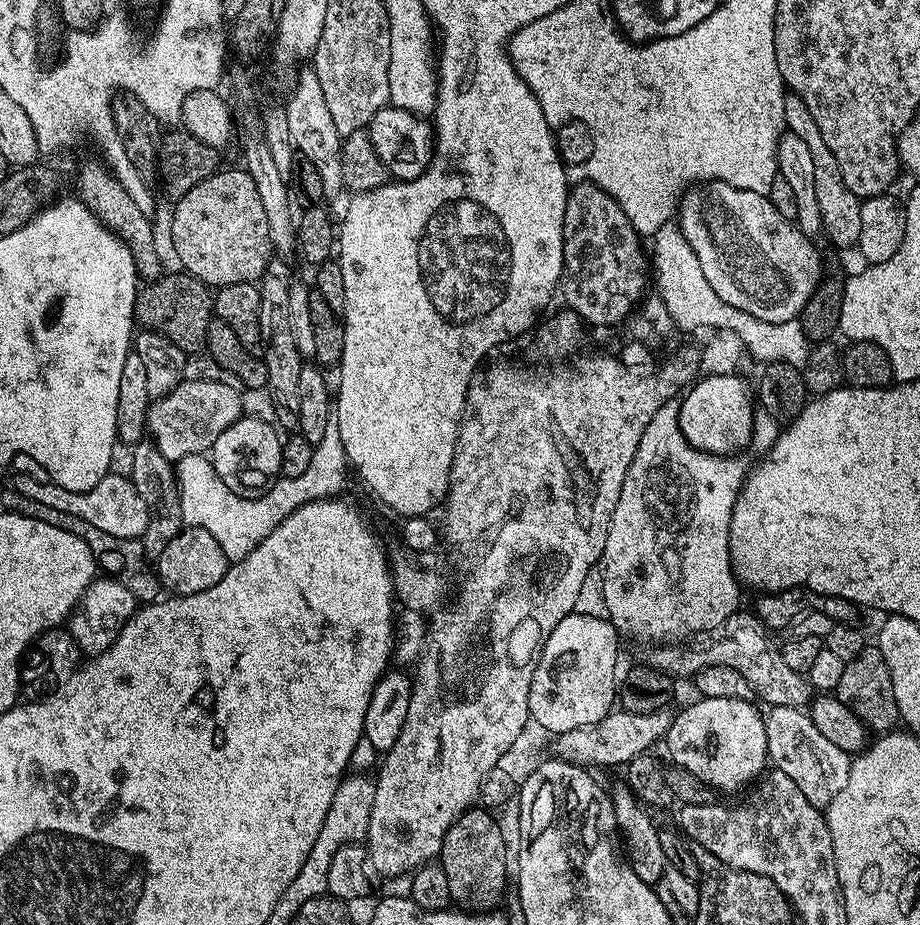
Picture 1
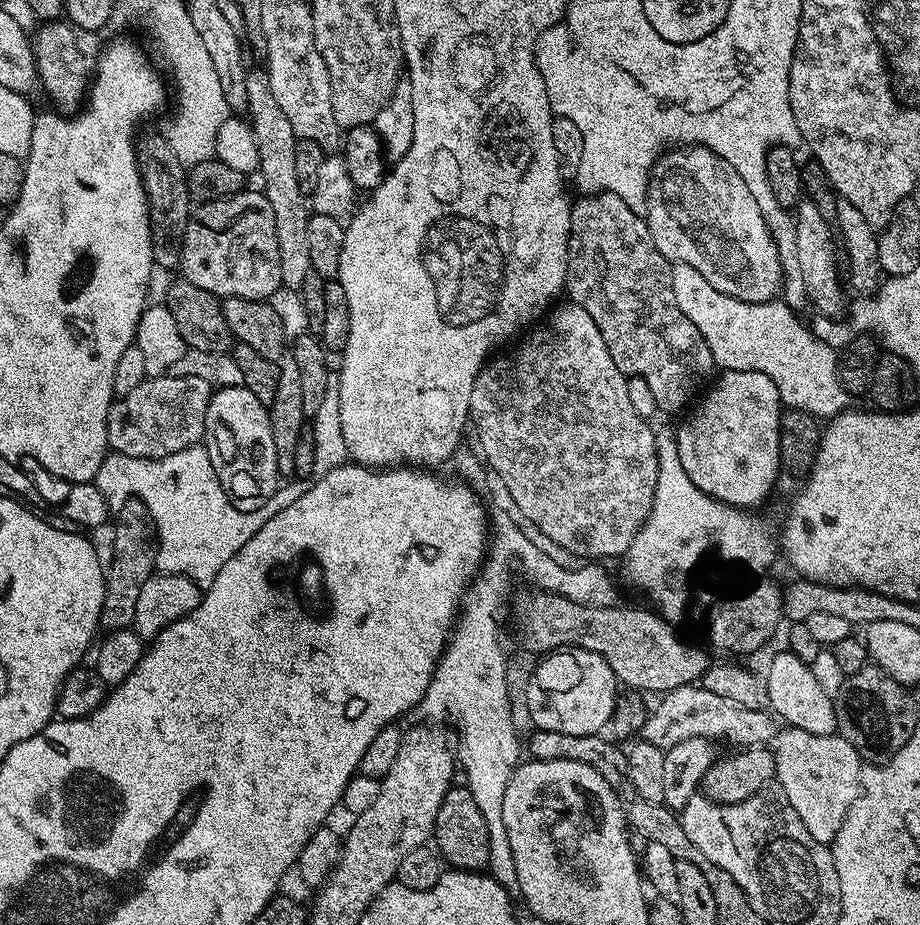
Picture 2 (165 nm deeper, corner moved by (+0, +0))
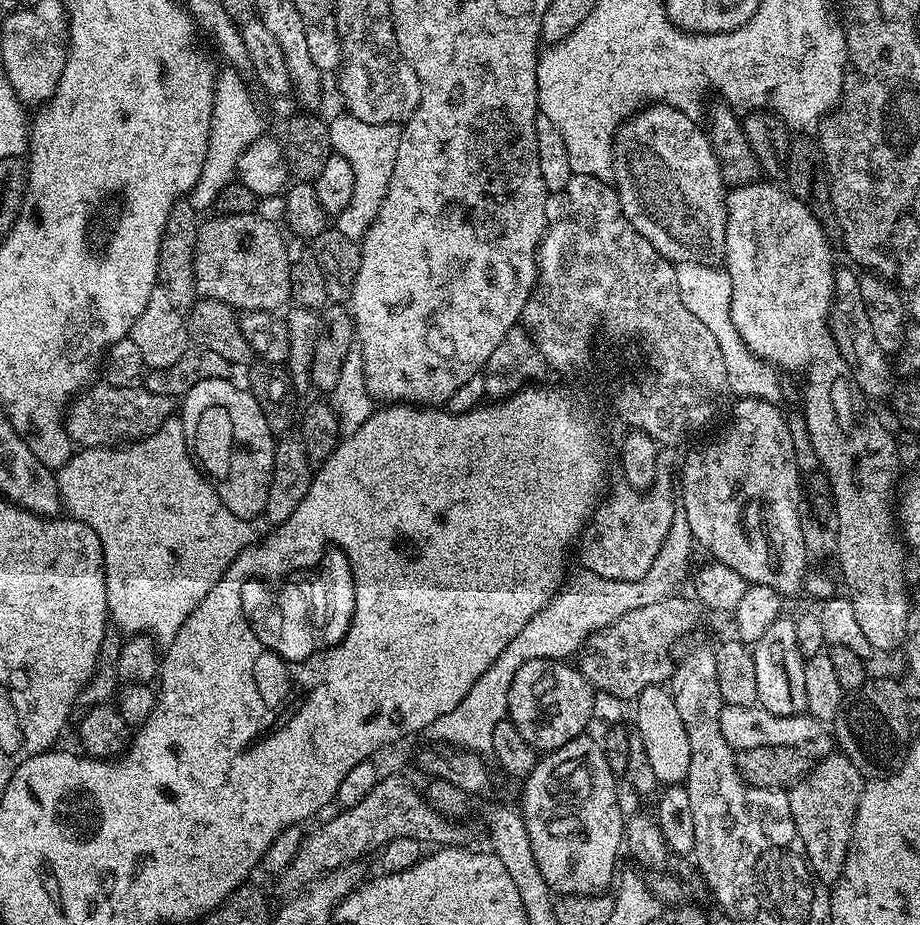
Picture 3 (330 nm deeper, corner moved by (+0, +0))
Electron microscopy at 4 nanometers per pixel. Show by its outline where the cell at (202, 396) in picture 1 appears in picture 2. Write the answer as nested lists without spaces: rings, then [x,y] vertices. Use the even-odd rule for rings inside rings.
[[[171,374],[145,378],[108,410],[108,448],[122,456],[160,460],[201,443],[204,415],[214,388],[201,378]]]

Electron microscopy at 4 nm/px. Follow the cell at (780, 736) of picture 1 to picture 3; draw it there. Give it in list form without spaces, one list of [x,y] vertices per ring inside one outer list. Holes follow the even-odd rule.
[[[833,754],[817,759],[788,792],[796,839],[800,841],[809,869],[821,885],[835,885],[844,870],[844,863],[854,844],[852,827],[856,824],[856,807],[861,791],[860,771],[843,754]]]

